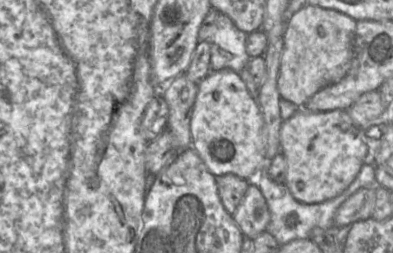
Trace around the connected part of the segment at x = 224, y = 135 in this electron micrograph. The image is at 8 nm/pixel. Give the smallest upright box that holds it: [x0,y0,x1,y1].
[190,69,265,179]

